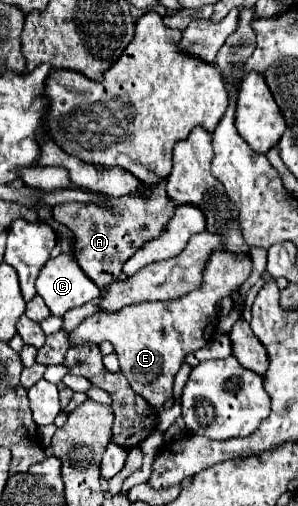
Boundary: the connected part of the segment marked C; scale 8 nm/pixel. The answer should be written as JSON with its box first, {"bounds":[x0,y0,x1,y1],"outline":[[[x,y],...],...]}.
{"bounds":[36,254,102,316],"outline":[[[60,254],[44,264],[36,280],[36,292],[44,298],[52,316],[64,316],[68,310],[102,294],[98,286],[82,274],[82,268],[74,262],[72,254]]]}

